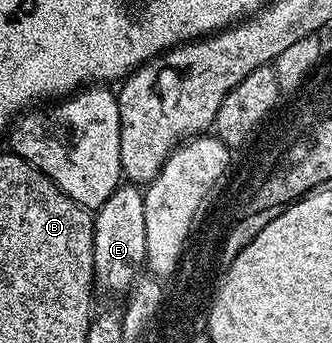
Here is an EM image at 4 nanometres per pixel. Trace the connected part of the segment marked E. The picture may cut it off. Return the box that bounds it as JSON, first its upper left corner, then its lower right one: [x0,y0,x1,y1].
[93,183,147,294]

